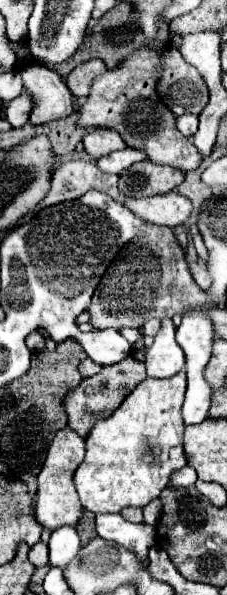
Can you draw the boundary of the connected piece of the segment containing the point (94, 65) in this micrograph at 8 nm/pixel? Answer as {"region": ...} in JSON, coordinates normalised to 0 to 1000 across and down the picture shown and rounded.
{"region":[[[432,97],[388,101],[388,104],[335,111],[335,114],[300,124],[291,141],[300,141],[300,148],[317,151],[317,158],[326,158],[335,165],[388,161],[388,158],[396,158],[405,134],[414,134],[423,128],[458,124],[467,118],[476,118],[476,114],[467,114],[467,108],[458,108],[449,101],[432,101]]]}

